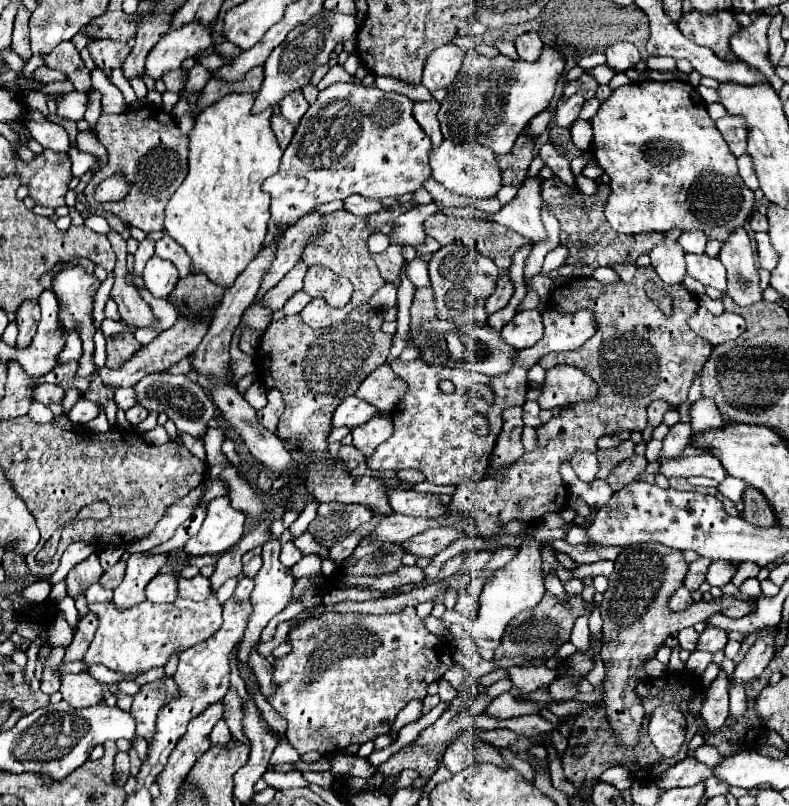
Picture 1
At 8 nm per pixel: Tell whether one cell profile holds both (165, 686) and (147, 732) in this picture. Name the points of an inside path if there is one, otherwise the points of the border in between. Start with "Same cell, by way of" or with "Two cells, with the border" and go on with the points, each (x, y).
Same cell, by way of (149, 724)

